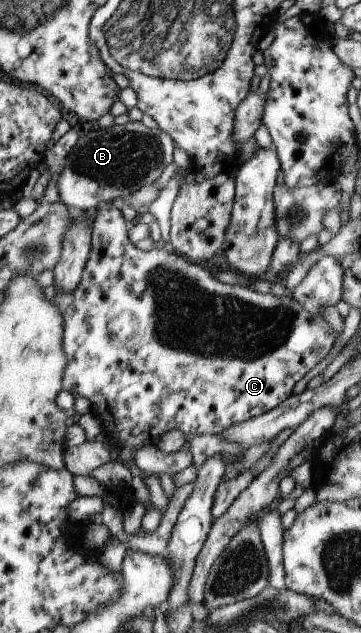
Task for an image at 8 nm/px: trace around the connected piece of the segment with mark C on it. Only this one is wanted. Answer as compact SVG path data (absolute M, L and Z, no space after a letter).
M111 203L97 206L97 214L95 214L91 228L89 256L83 267L79 284L71 293L73 302L61 314L63 321L61 348L65 354L65 370L61 376L61 388L67 390L74 398L81 396L88 400L91 408L93 406L101 408L101 410L93 410L95 416L103 414L103 416L109 416L113 424L119 422L119 426L127 426L127 428L119 428L119 444L121 446L117 446L115 458L117 462L125 464L125 466L133 464L133 456L135 456L137 448L155 445L159 437L168 430L179 430L185 436L219 435L233 424L245 422L245 420L279 406L292 394L295 383L301 380L315 366L316 362L323 360L329 352L334 351L337 354L342 348L340 346L339 349L333 349L337 335L333 332L333 328L330 328L329 324L323 320L323 317L307 312L299 302L293 300L293 297L285 295L276 297L271 293L263 294L255 292L252 288L219 282L213 274L174 253L168 247L147 251L139 250L127 238L129 226L130 224L123 220L120 209L111 206Z

